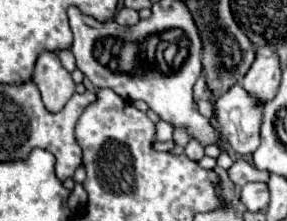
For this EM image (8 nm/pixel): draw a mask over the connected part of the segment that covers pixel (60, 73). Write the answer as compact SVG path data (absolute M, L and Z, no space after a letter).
M43 51L33 67L33 81L37 83L43 103L49 111L59 111L75 93L71 73L61 65L55 51Z

